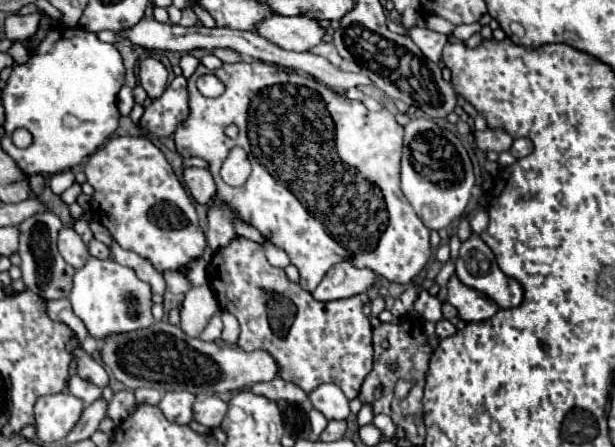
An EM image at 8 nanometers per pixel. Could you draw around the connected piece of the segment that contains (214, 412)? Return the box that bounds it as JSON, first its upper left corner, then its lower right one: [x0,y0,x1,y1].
[193,395,227,429]

